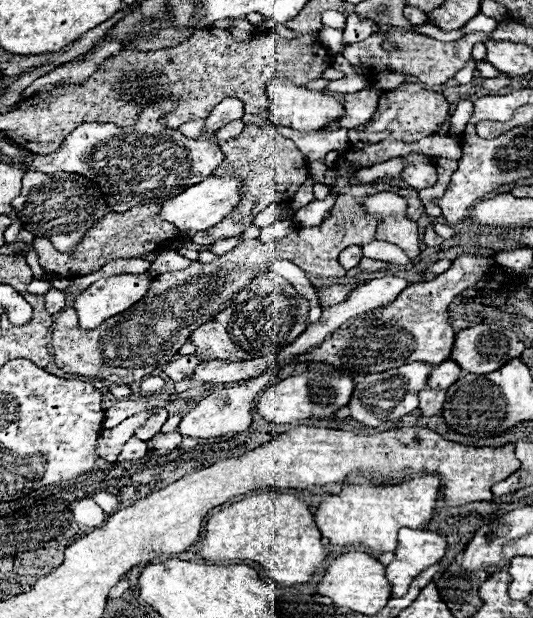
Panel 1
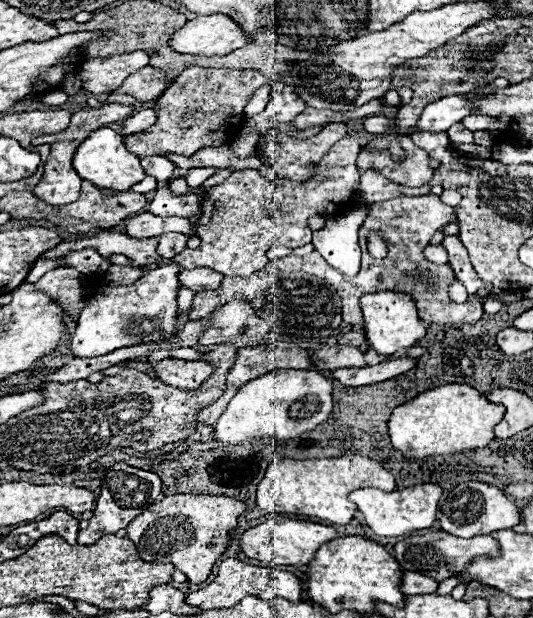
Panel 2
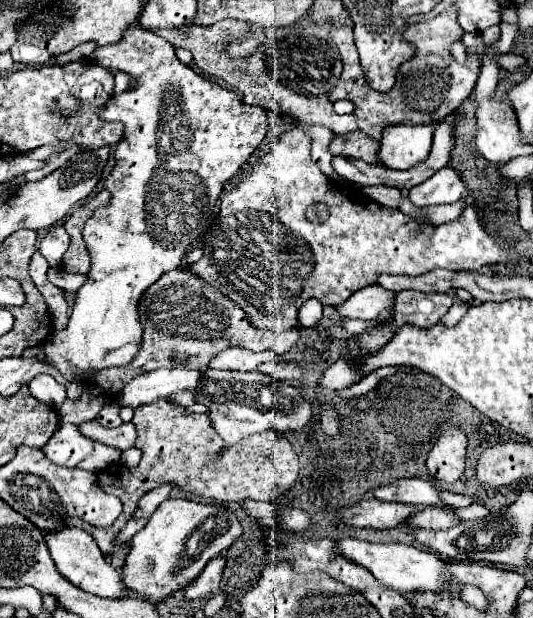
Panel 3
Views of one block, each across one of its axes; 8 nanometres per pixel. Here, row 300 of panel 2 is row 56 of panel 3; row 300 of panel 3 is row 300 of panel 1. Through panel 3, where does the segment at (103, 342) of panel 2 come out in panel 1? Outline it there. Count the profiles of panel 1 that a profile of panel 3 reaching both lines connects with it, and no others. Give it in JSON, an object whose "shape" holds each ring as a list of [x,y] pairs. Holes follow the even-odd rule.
{"shape":[[[118,274],[90,284],[84,292],[78,294],[74,302],[74,310],[80,318],[80,328],[92,330],[106,318],[128,310],[132,304],[144,298],[148,286],[148,274]]]}

